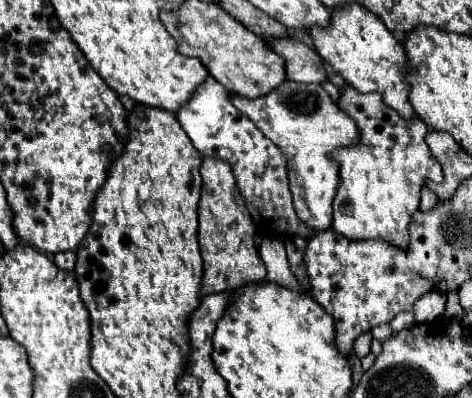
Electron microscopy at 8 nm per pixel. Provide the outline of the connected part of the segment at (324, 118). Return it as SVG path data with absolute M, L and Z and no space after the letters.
M286 81L280 89L276 89L276 93L268 93L268 97L248 101L244 97L232 95L232 101L234 107L250 117L254 125L286 155L298 217L318 231L328 229L332 225L332 201L340 185L340 165L336 159L332 159L330 153L338 147L360 143L360 129L356 121L338 109L322 85L312 83L306 85Z

